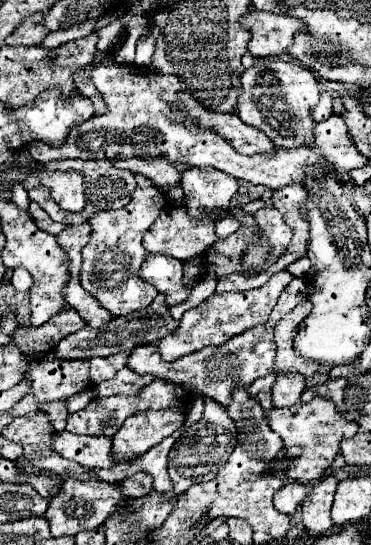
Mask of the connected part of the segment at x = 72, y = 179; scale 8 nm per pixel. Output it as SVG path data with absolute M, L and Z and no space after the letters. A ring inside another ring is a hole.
M35 165L27 171L27 181L23 187L29 191L37 185L45 185L51 189L51 197L61 205L65 211L81 211L85 205L83 197L83 177L77 173L59 173L59 171L37 171Z

